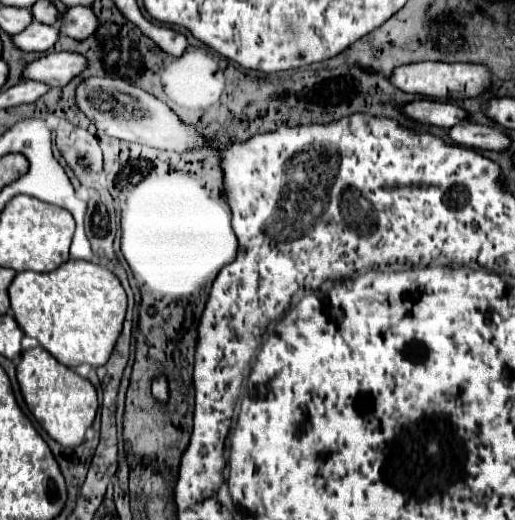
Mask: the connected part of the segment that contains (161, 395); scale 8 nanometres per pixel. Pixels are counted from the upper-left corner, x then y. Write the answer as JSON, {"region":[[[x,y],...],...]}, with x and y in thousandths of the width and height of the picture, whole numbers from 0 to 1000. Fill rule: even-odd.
{"region":[[[307,721],[295,737],[295,760],[307,767],[307,771],[326,771],[326,733],[318,721]]]}

